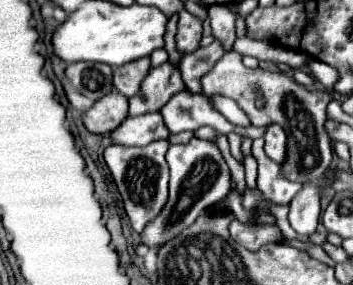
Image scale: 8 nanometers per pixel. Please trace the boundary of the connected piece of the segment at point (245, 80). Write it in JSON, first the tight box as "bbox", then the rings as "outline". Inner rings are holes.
{"bbox":[201,53,333,183],"outline":[[[225,53],[217,65],[201,77],[201,87],[203,87],[203,93],[205,95],[215,95],[215,93],[221,93],[221,95],[227,95],[231,99],[235,99],[239,103],[239,107],[247,113],[251,124],[253,126],[265,126],[266,119],[271,119],[273,123],[279,123],[287,137],[289,137],[289,145],[287,145],[287,155],[285,155],[285,161],[281,165],[281,173],[285,179],[291,179],[291,181],[299,181],[299,183],[315,183],[321,179],[321,175],[329,169],[331,165],[331,159],[333,159],[333,151],[331,151],[331,139],[329,135],[325,133],[325,121],[327,121],[327,115],[325,115],[325,109],[331,101],[331,95],[325,93],[325,91],[307,91],[303,85],[295,83],[291,77],[283,75],[283,73],[273,73],[273,71],[263,71],[263,69],[247,69],[243,63],[241,63],[241,55],[239,53]],[[261,96],[265,100],[265,105],[261,108],[256,107],[256,99]]]}

